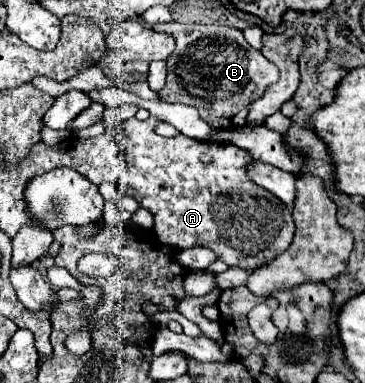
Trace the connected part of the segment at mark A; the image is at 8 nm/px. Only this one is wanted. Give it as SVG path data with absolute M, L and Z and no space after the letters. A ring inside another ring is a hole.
M137 118L121 124L117 142L123 148L131 188L139 190L135 198L153 212L153 230L159 242L173 248L207 246L227 266L255 270L279 256L293 240L295 224L289 208L257 186L249 176L253 156L223 142L197 142L177 136L165 138L155 132L157 118L139 122ZM253 192L261 192L255 196Z

